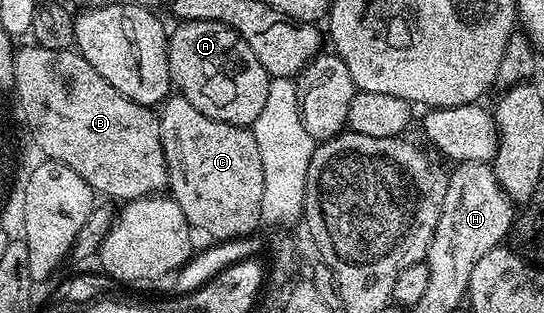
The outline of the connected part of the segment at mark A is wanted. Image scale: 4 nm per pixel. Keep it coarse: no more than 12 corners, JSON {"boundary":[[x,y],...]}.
{"boundary":[[178,22],[175,87],[204,116],[253,127],[270,75],[231,28]]}

